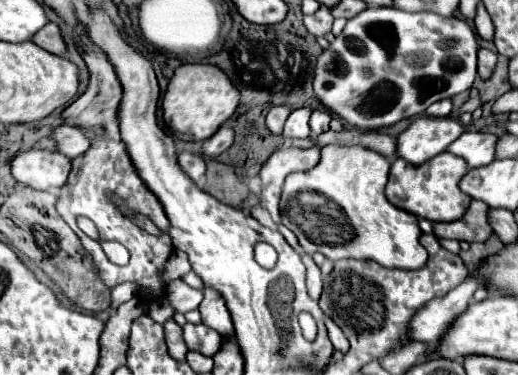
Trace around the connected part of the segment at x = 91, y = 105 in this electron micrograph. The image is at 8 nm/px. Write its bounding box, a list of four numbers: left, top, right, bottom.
[57,44,173,300]

